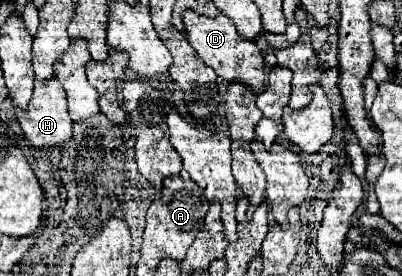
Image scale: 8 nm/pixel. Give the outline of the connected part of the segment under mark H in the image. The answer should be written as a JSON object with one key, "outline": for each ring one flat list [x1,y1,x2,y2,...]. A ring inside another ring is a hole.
{"outline":[[52,78,48,84,36,84,34,86,34,96,28,104,26,112,18,110,18,122,24,130,24,136,30,146,38,150,48,150,54,146,62,146,72,138,72,120,66,110,66,94,56,78]]}

